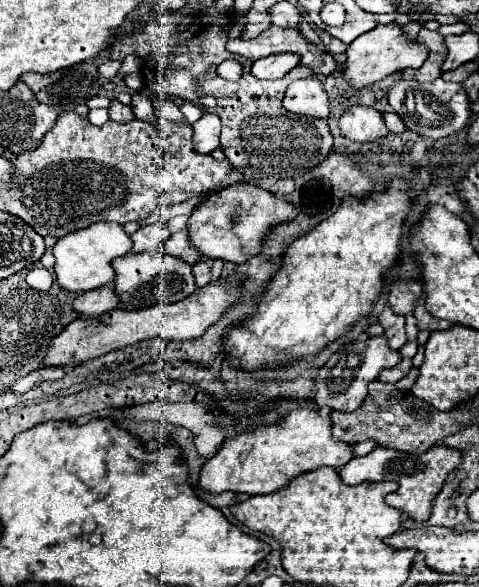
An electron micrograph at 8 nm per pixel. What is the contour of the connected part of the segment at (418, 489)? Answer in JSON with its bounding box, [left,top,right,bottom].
[342,445,462,523]

